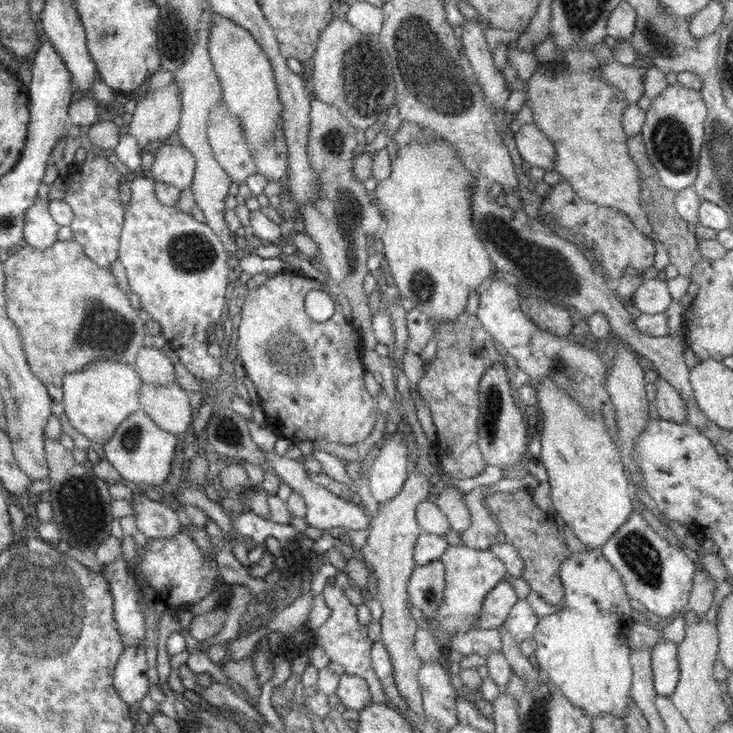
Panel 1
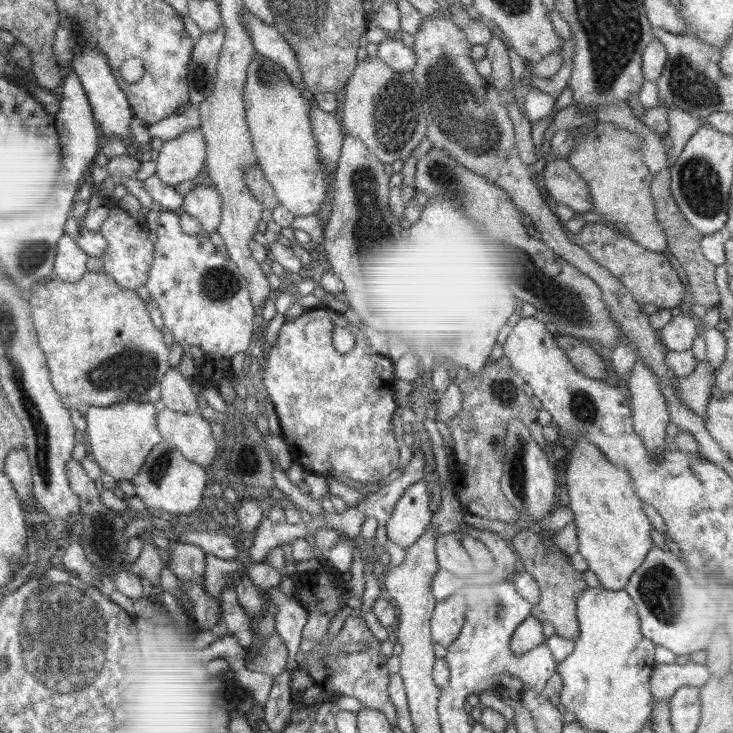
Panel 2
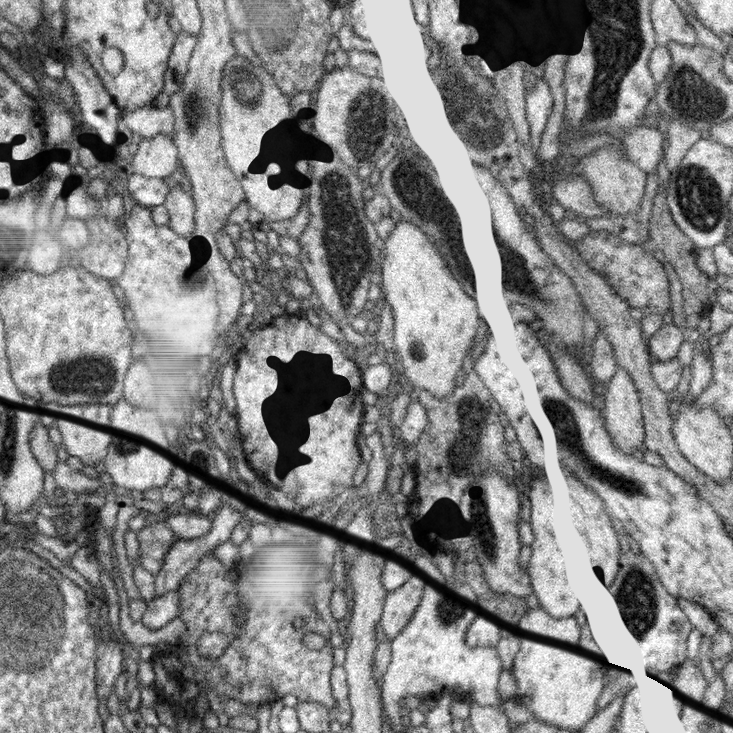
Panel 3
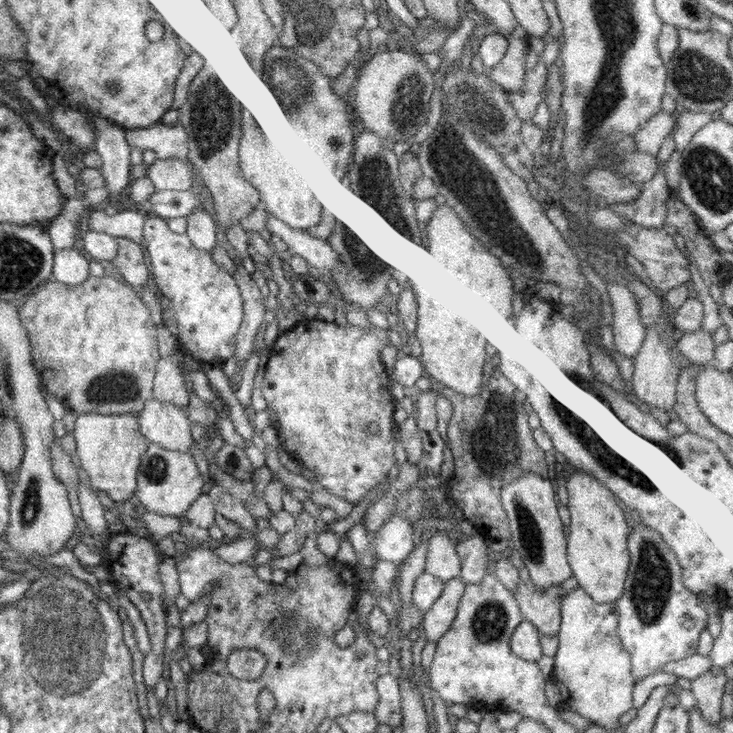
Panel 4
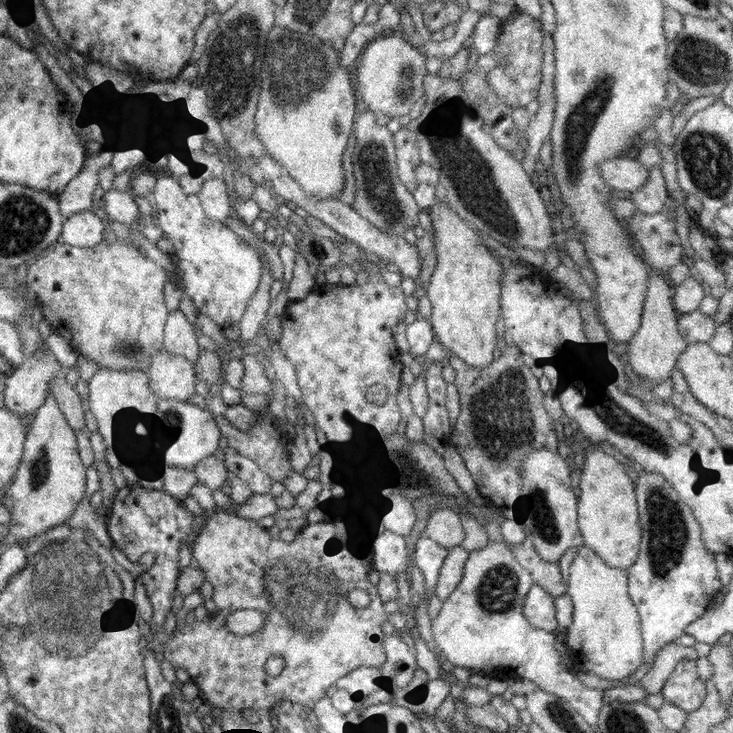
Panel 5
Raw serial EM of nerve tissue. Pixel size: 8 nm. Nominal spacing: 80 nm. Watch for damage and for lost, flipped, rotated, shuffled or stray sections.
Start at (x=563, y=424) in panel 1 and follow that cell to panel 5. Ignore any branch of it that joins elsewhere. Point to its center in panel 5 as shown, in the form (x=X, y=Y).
(x=609, y=518)

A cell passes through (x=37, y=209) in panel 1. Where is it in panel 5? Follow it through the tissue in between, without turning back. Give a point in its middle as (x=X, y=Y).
(x=84, y=229)

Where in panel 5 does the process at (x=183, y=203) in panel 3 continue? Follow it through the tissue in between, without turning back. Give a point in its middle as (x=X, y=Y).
(x=214, y=195)

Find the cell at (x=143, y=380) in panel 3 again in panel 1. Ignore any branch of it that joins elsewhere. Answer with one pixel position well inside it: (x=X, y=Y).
(x=153, y=368)

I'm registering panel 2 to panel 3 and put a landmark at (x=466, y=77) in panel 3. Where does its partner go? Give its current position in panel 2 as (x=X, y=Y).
(x=457, y=81)

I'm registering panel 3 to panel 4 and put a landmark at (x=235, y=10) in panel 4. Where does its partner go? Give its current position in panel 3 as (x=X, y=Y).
(x=202, y=17)

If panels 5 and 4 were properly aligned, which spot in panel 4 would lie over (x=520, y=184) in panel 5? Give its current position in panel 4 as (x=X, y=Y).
(x=524, y=200)

